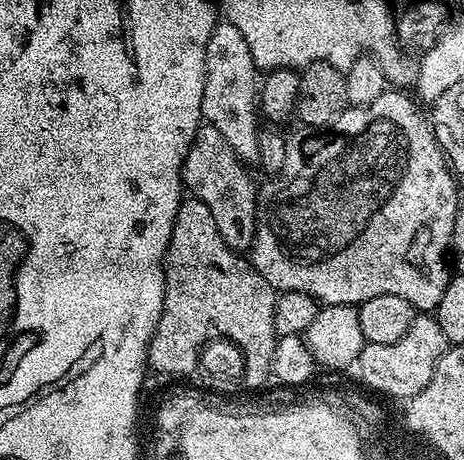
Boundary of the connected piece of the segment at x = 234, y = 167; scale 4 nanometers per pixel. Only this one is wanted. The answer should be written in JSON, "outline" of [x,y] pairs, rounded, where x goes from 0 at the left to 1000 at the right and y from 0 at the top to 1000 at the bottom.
{"outline":[[[440,270],[427,280],[422,300],[416,304],[416,317],[407,322],[407,333],[399,341],[399,361],[390,365],[390,389],[397,409],[405,417],[409,411],[416,417],[409,422],[422,435],[446,441],[481,528],[489,528],[489,537],[513,546],[534,543],[543,535],[545,509],[554,502],[554,422],[558,411],[552,400],[545,404],[545,393],[537,387],[537,376],[528,367],[534,367],[530,352],[519,350],[506,337],[498,311],[489,302],[481,302],[476,287],[450,270]]]}

